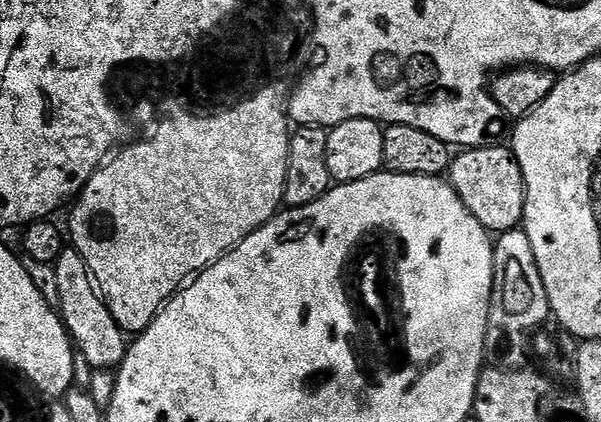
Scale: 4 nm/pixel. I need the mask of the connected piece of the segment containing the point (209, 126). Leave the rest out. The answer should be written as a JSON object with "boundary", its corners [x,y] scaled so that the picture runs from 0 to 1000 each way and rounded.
{"boundary":[[[426,235],[426,244],[413,244],[413,254],[406,254],[406,273],[373,273],[373,282],[353,282],[353,291],[286,291],[286,301],[273,301],[273,310],[266,310],[266,329],[260,329],[260,339],[246,339],[246,348],[233,348],[233,358],[220,358],[220,367],[206,367],[206,377],[200,377],[200,386],[193,386],[186,405],[170,398],[155,412],[125,474],[128,481],[120,500],[116,576],[143,618],[158,678],[175,723],[183,732],[190,761],[196,761],[201,784],[231,789],[243,782],[261,737],[273,725],[281,704],[293,697],[308,664],[324,654],[368,604],[384,595],[414,552],[461,507],[468,488],[466,469],[474,469],[476,462],[481,355],[483,291],[466,291],[466,273],[459,273],[459,254],[453,254],[453,235]]]}

